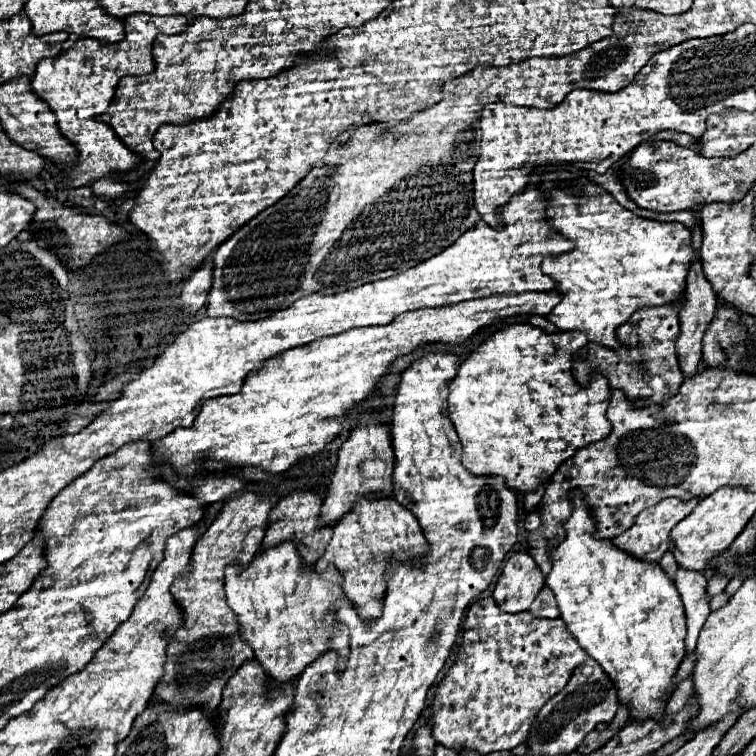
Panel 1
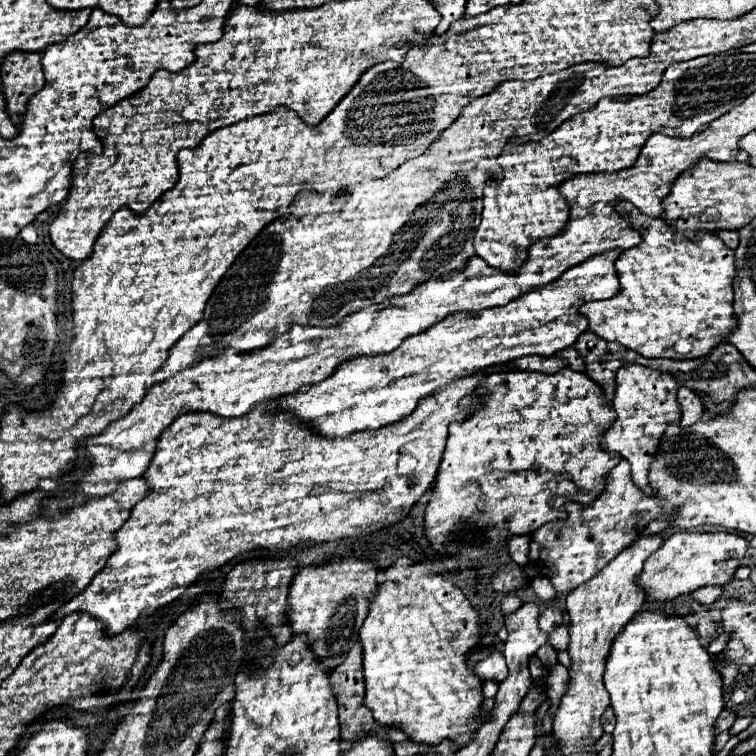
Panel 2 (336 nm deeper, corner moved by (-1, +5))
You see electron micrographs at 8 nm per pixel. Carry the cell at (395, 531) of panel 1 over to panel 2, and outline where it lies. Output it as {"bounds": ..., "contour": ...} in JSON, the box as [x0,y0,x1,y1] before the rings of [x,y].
{"bounds":[359,557,483,749],"contour":[[[399,557],[393,565],[383,569],[383,583],[379,583],[369,613],[359,631],[363,647],[365,671],[365,705],[373,711],[379,725],[397,725],[413,741],[439,743],[449,737],[457,749],[473,739],[475,729],[483,719],[477,719],[481,697],[481,677],[467,671],[465,653],[479,645],[479,617],[459,587],[455,587],[441,573],[429,573],[425,563],[409,557]]]}

